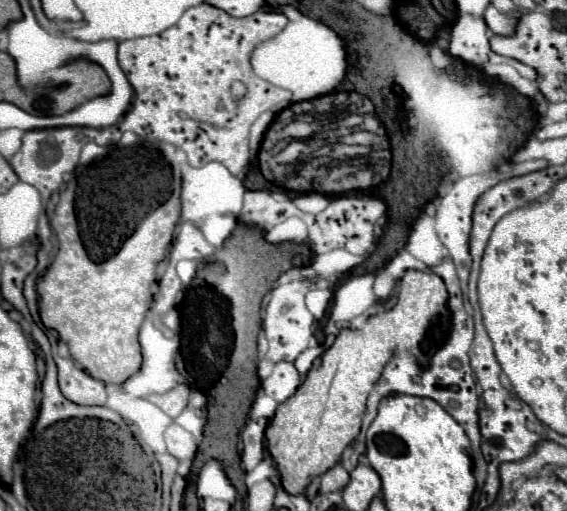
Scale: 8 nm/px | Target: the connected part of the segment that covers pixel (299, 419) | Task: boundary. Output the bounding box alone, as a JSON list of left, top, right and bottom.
[265,271,447,495]

